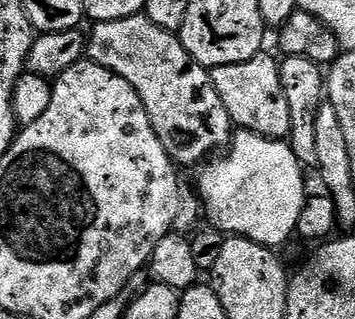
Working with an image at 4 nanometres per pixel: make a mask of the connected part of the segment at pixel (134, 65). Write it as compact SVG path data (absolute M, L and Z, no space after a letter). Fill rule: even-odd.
M128 16L118 20L99 20L92 25L93 29L87 32L88 59L110 68L113 72L120 72L124 80L131 82L143 102L147 114L151 118L151 126L155 126L155 134L159 134L159 142L169 151L178 165L202 163L201 155L208 148L217 148L228 145L235 125L229 119L227 106L215 90L210 69L204 68L181 45L180 39L174 33L155 26L148 16Z

